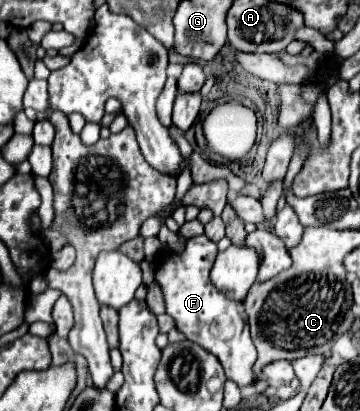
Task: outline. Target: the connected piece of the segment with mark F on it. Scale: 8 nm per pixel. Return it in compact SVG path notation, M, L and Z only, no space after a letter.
M204 234L188 238L182 252L168 252L162 256L160 264L154 268L154 278L164 294L166 314L174 318L176 328L190 342L212 352L220 360L226 378L242 388L256 382L256 374L252 370L256 362L256 348L250 338L244 304L230 300L210 282L210 270L216 254L216 242Z

